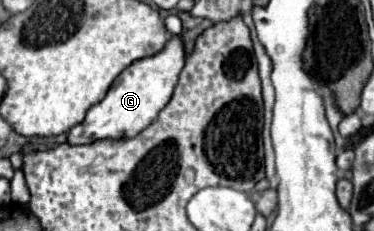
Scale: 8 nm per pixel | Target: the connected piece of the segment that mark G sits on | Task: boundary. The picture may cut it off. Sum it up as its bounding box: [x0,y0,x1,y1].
[67,36,185,144]

